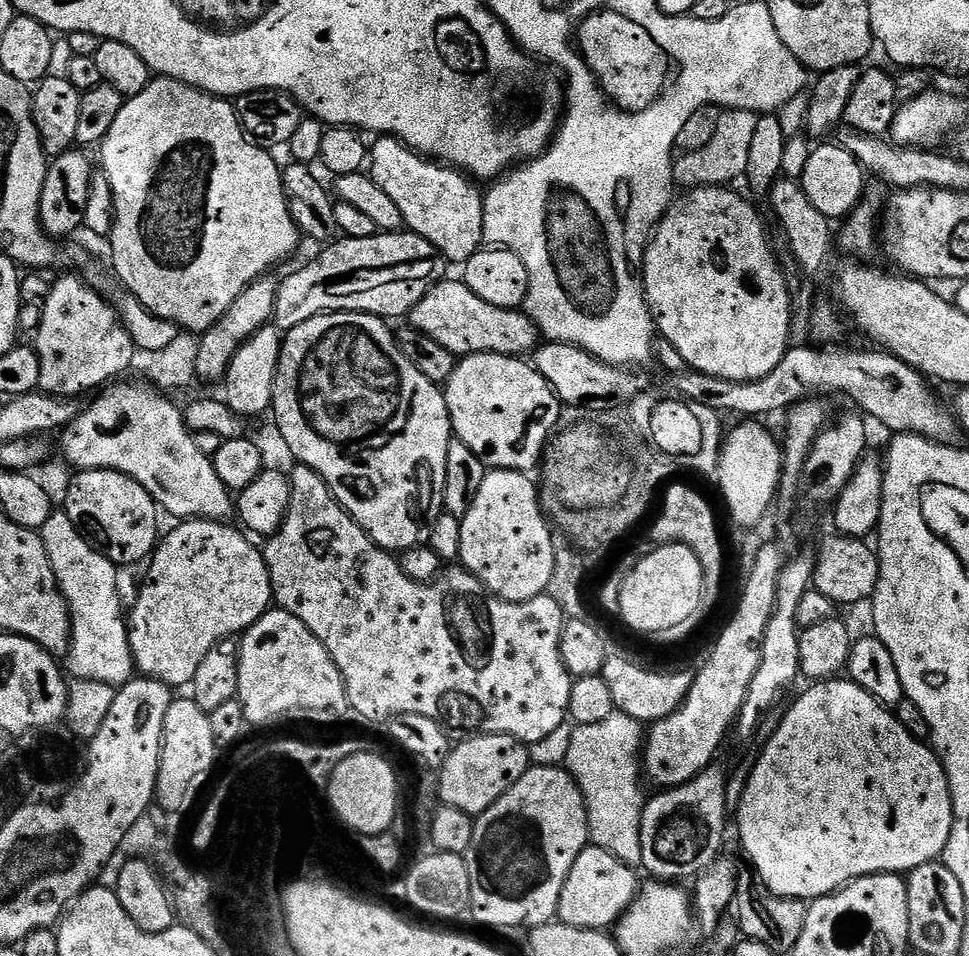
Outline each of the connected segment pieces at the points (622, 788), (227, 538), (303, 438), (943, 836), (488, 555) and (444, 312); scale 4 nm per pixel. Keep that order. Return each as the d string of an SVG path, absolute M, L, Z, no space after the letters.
M613 710L610 718L602 718L602 722L576 724L573 729L568 736L568 749L562 764L574 778L586 802L588 839L629 868L639 869L643 862L640 823L646 803L642 783L645 725L625 712Z
M194 519L175 526L165 540L163 537L157 543L147 565L148 577L127 622L135 671L179 690L183 684L191 685L198 665L212 648L232 635L244 633L265 616L273 607L274 597L263 551L255 548L239 527Z
M326 312L323 316L315 316L310 318L306 322L302 322L298 326L294 326L283 337L280 346L280 357L278 358L278 370L276 371L276 381L274 382L274 394L272 395L272 406L270 409L271 415L276 415L276 428L280 431L280 436L284 439L284 444L297 456L299 463L303 467L314 470L319 474L326 482L328 489L332 491L332 498L337 504L341 504L344 510L351 514L352 521L363 531L368 533L368 537L378 545L379 548L384 549L385 552L393 554L401 554L407 552L412 548L419 548L427 545L430 538L430 530L434 526L434 522L438 517L444 506L444 487L446 486L446 450L450 446L450 442L454 439L454 433L452 430L452 419L448 413L448 407L446 406L446 398L444 397L441 385L430 382L430 378L426 378L426 374L422 374L414 366L414 362L410 362L410 358L406 358L406 354L402 354L402 350L396 345L396 338L393 329L388 329L383 319L379 316L371 316L365 312Z
M833 678L808 686L808 689L789 706L788 712L783 713L777 732L759 753L759 760L750 774L734 819L736 828L740 831L740 844L744 847L745 854L752 859L751 867L759 883L775 896L811 902L819 900L822 896L830 896L840 891L845 884L863 876L876 876L879 872L907 874L918 866L939 861L950 838L952 799L944 767L935 751L925 741L914 738L910 730L906 730L906 726L898 722L896 715L878 703L873 696L866 694L862 686L847 678Z
M488 470L474 497L470 510L462 517L462 550L459 563L487 592L506 602L526 602L530 598L545 595L553 587L556 572L556 544L552 541L553 529L540 506L540 494L531 475L522 472Z
M445 278L428 289L428 293L412 307L410 324L416 331L457 354L493 352L499 356L520 358L531 353L538 344L536 324L529 316L520 310L499 308L490 306L490 302L482 302L482 298L467 288L460 278Z

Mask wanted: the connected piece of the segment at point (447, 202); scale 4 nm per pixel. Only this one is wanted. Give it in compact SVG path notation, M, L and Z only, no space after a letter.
M380 136L377 139L377 144L374 143L370 148L370 168L372 164L372 169L370 169L370 175L372 180L378 185L382 186L382 190L386 190L386 195L398 205L398 210L402 210L402 218L406 225L407 231L417 232L422 238L426 238L426 242L430 242L436 247L441 256L444 257L445 261L451 262L452 260L456 263L456 266L463 265L464 261L469 260L473 254L481 251L482 245L485 243L484 239L484 197L482 195L481 189L476 189L477 185L473 183L471 179L465 173L451 167L445 166L440 162L433 162L427 156L421 156L419 152L412 151L411 148L407 148L406 145L400 140L396 140L393 136Z

